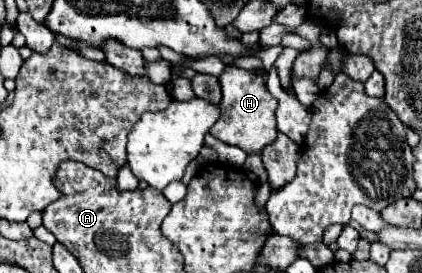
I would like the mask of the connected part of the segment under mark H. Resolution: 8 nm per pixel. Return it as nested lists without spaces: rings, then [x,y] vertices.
[[[227,65],[219,77],[219,83],[223,89],[223,99],[219,103],[221,117],[211,127],[211,135],[227,145],[241,147],[247,153],[261,151],[265,145],[275,141],[277,137],[277,123],[275,123],[277,99],[269,93],[265,75],[261,71],[247,71],[235,65]]]

